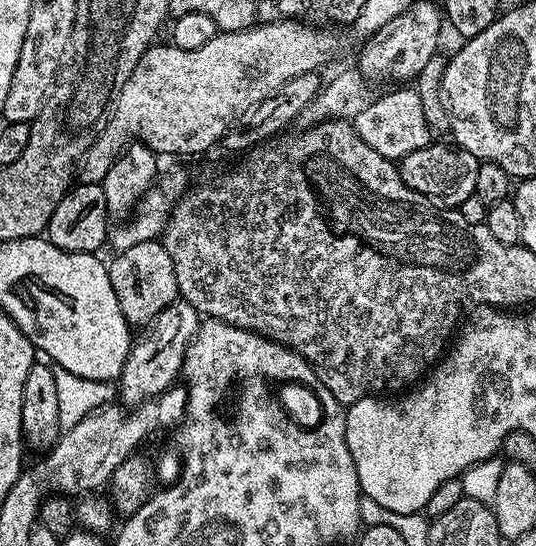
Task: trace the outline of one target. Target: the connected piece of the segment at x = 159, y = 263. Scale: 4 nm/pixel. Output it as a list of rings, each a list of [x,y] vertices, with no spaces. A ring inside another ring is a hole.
[[[158,239],[140,241],[140,245],[132,245],[132,249],[119,251],[113,257],[114,260],[109,260],[108,270],[112,289],[116,289],[116,301],[120,301],[120,309],[131,328],[145,328],[179,298],[172,257],[168,257],[168,249]]]

